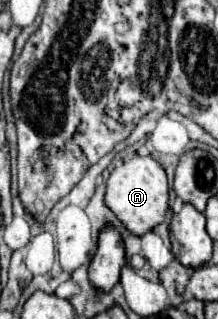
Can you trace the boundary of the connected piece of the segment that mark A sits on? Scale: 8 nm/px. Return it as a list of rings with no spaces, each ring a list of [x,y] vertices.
[[[136,154],[110,172],[104,202],[132,234],[142,236],[164,220],[164,214],[168,210],[168,176],[160,162],[156,162],[152,156]]]

